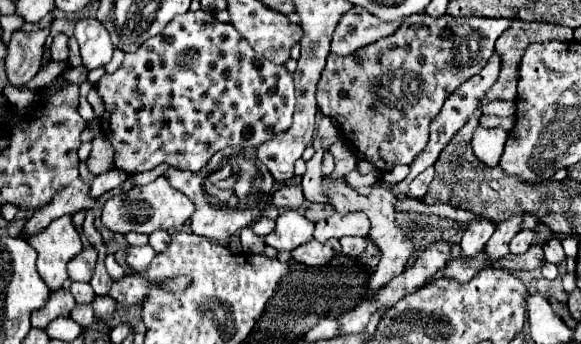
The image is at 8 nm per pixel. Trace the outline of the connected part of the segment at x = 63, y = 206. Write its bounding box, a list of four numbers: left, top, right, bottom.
[24,178,96,238]

